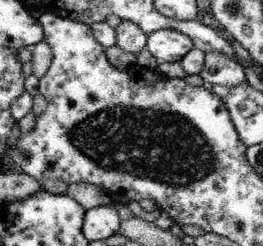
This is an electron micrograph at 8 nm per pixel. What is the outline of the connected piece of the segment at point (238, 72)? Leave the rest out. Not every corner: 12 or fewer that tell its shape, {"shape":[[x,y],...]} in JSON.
{"shape":[[227,53],[204,55],[205,84],[247,83],[243,66]]}

